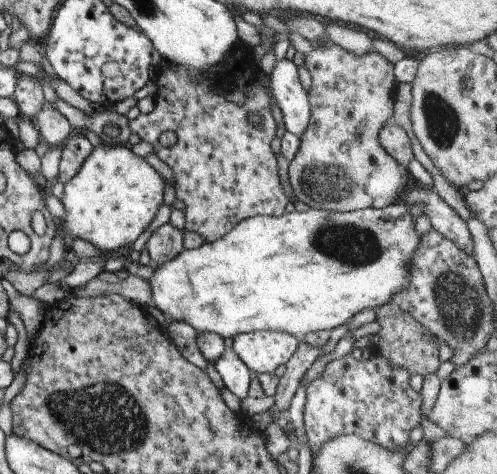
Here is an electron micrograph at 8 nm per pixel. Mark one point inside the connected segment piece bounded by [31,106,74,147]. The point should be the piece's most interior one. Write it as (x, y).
(51, 125)

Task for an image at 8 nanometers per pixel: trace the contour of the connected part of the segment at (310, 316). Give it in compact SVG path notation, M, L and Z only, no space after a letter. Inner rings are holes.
M397 203L379 209L368 207L345 213L310 208L307 212L285 212L281 216L256 215L239 222L225 236L221 236L213 242L204 242L192 250L181 250L175 258L153 264L154 273L147 279L149 290L151 290L152 306L161 311L168 321L186 322L193 328L195 334L211 332L224 339L257 330L271 330L283 332L295 340L301 340L309 332L329 331L335 326L341 326L343 322L347 323L351 316L355 316L361 310L369 308L377 310L379 306L390 302L389 298L393 294L407 288L407 284L409 284L409 258L417 250L419 240L421 240L421 235L415 232L413 225L414 219L409 215L408 208Z

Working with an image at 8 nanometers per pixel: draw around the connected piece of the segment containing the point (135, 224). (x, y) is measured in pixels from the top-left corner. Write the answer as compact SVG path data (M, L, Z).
M102 143L95 146L81 168L75 172L75 176L63 184L63 196L59 200L65 216L59 220L59 226L64 238L67 242L77 238L89 242L102 255L129 246L149 226L149 222L154 220L153 215L163 204L163 181L141 156L135 156L129 148Z

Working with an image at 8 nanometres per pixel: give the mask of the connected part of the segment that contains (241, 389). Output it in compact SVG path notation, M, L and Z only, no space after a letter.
M225 348L225 352L215 360L214 366L221 380L223 380L224 388L240 401L245 399L249 381L253 378L253 374L233 354L232 348Z

